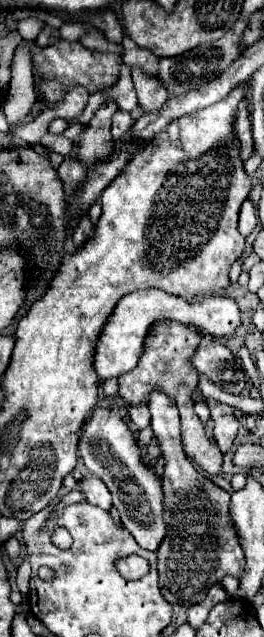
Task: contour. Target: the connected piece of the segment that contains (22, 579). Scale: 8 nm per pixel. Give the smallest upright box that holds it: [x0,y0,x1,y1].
[17,560,31,598]

